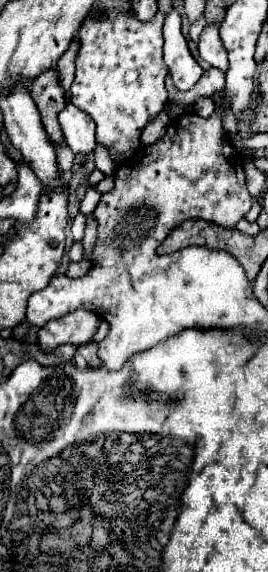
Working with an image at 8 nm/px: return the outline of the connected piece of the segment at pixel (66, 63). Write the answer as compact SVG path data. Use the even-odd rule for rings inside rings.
M78 38L72 40L70 48L66 50L66 54L62 56L62 60L58 60L56 68L58 68L58 80L60 80L60 86L64 90L70 88L72 84L72 78L74 78L74 56L76 56L76 50L78 50Z

